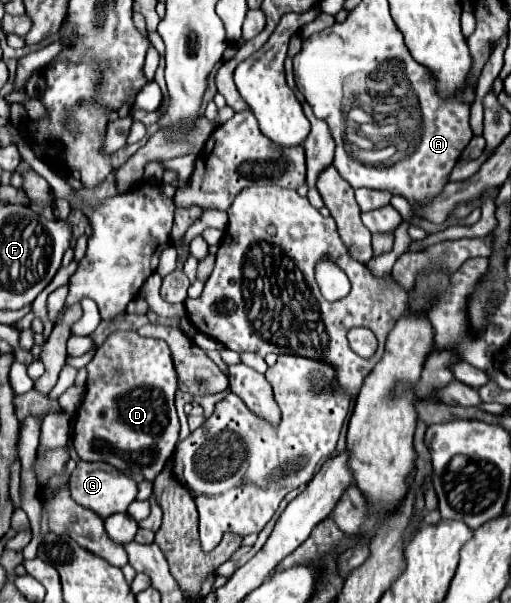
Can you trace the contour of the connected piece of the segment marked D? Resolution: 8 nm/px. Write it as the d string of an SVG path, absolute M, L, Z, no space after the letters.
M125 330L111 332L109 338L97 348L93 360L87 364L87 392L73 422L73 444L77 456L87 462L109 462L135 482L153 482L175 452L175 444L179 438L175 392L177 372L173 366L171 350L165 340L143 338L137 332Z

